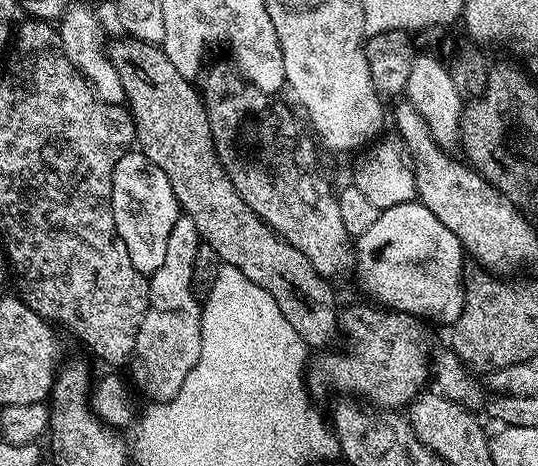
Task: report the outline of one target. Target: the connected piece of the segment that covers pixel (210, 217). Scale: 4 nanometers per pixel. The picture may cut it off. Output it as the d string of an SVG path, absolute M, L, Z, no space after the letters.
M137 37L122 38L126 39L118 39L108 47L108 54L116 73L120 73L120 85L124 85L125 106L128 108L132 127L134 123L134 135L138 138L137 150L148 157L148 161L152 161L152 165L156 165L156 169L160 169L164 177L168 177L172 193L176 193L181 214L188 216L192 225L196 225L199 240L223 264L240 269L246 277L256 281L260 289L268 292L272 301L276 301L280 313L284 313L288 325L292 325L292 329L300 333L307 348L325 348L330 345L325 343L332 342L334 335L336 339L340 331L340 307L334 304L334 291L330 288L333 286L320 273L316 273L316 269L312 269L312 261L308 261L308 257L304 257L300 249L288 245L288 241L275 235L265 221L242 200L236 185L232 185L224 165L218 160L203 96L199 89L197 91L194 88L195 84L176 70L176 65L168 61L161 46L146 43Z

